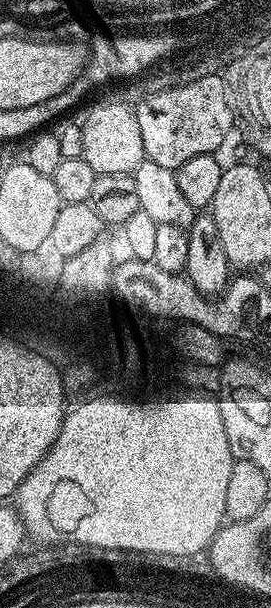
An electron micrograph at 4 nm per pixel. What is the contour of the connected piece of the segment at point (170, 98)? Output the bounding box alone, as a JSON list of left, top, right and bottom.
[135,75,235,170]

